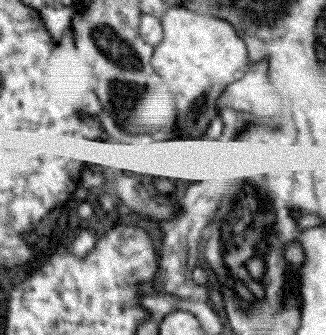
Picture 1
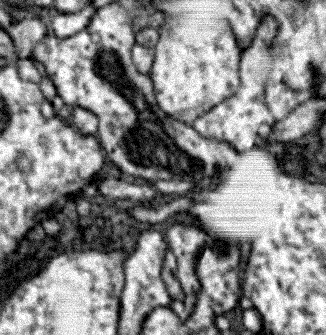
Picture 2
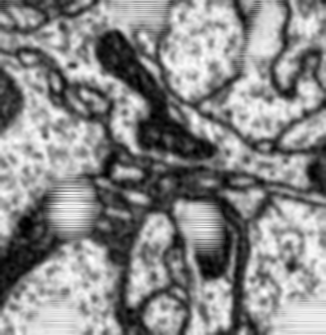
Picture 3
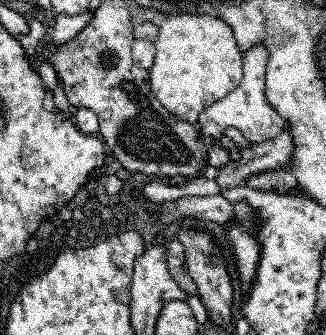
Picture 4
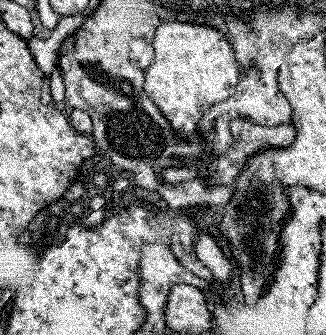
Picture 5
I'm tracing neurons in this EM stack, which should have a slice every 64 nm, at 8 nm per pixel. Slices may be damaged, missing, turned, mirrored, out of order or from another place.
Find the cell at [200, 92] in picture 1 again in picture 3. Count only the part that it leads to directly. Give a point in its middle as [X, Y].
[201, 51]

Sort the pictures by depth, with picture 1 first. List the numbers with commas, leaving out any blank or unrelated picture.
1, 5, 4, 2, 3

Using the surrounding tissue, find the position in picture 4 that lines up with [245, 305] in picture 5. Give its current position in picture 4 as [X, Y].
[240, 319]

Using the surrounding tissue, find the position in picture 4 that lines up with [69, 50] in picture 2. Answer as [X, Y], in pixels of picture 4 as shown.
[69, 46]

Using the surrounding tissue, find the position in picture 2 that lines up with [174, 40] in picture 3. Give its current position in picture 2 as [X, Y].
[168, 56]

